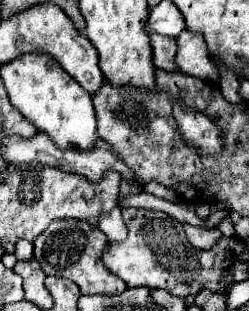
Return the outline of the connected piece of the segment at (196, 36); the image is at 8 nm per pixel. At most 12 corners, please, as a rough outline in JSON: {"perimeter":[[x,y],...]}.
{"perimeter":[[202,33],[178,35],[176,63],[186,75],[218,83]]}

